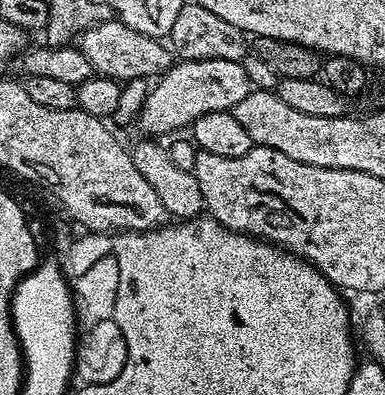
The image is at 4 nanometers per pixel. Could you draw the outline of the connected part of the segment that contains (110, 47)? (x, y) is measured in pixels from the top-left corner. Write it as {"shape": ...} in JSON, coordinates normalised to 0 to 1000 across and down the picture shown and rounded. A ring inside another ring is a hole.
{"shape":[[[304,51],[265,56],[257,66],[218,78],[208,91],[208,124],[218,142],[229,142],[244,180],[299,203],[390,195],[397,200],[429,187],[457,154],[444,119],[429,104],[374,91]]]}

